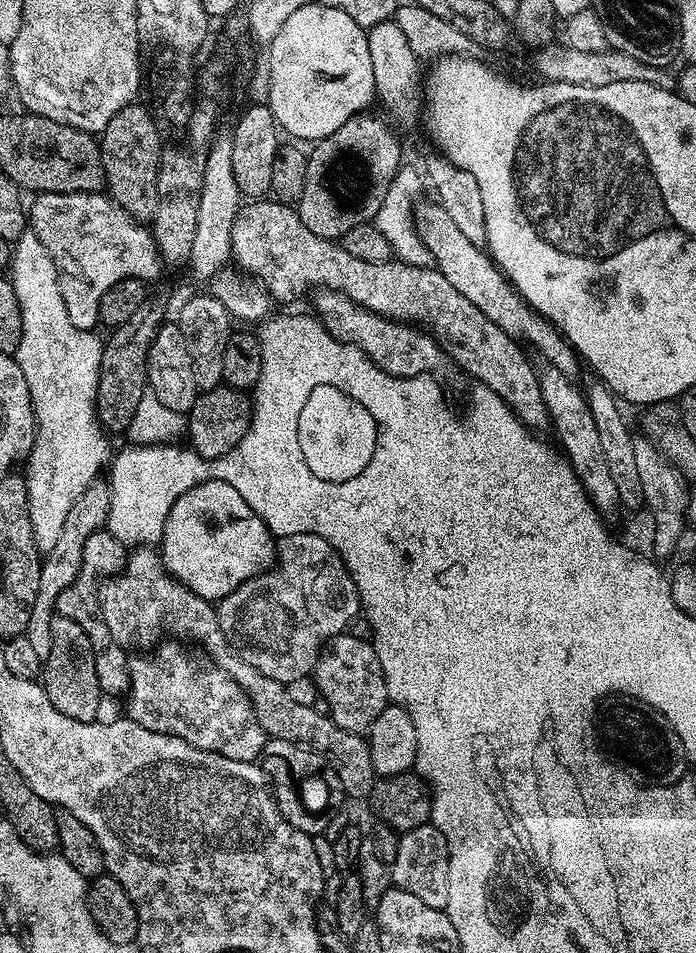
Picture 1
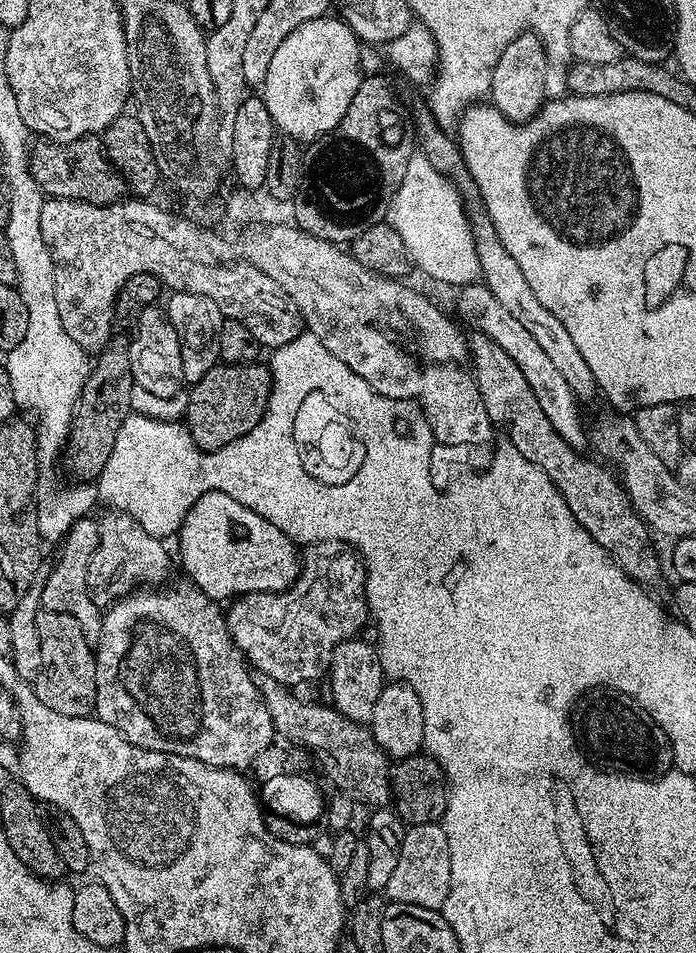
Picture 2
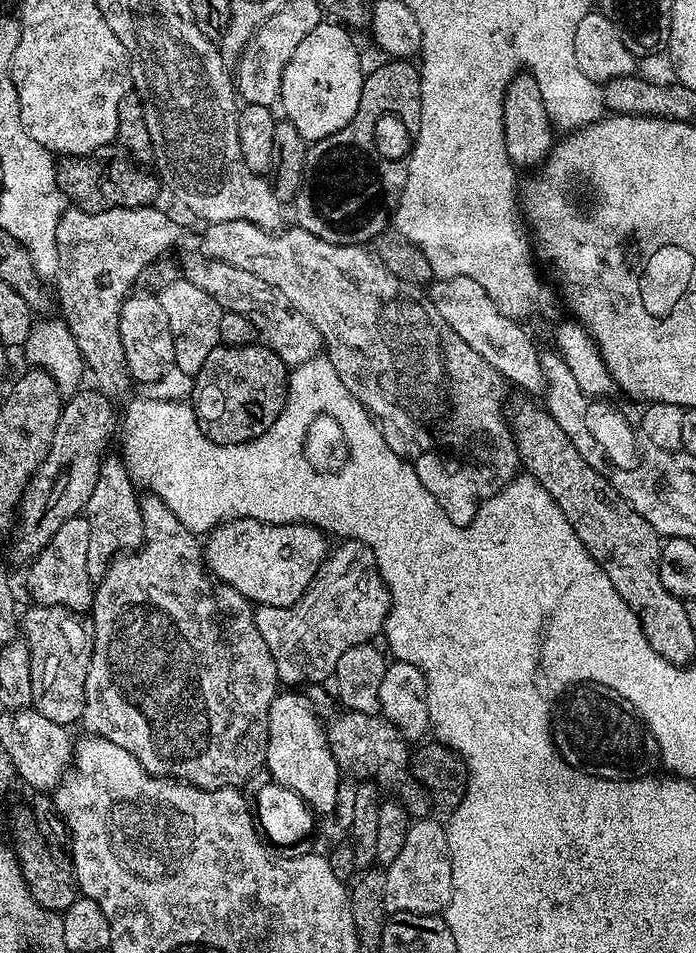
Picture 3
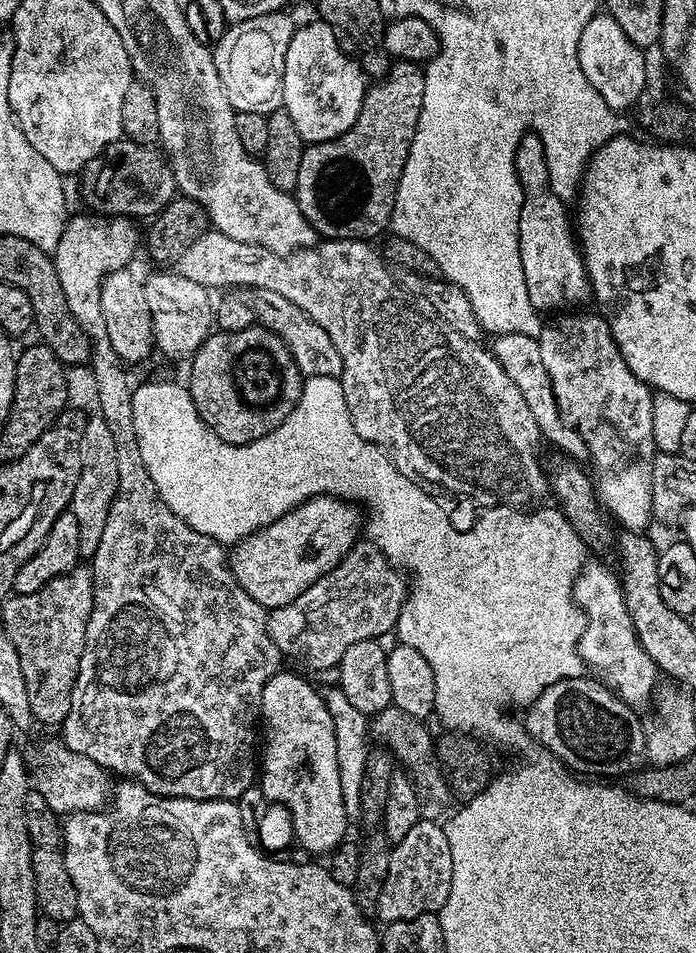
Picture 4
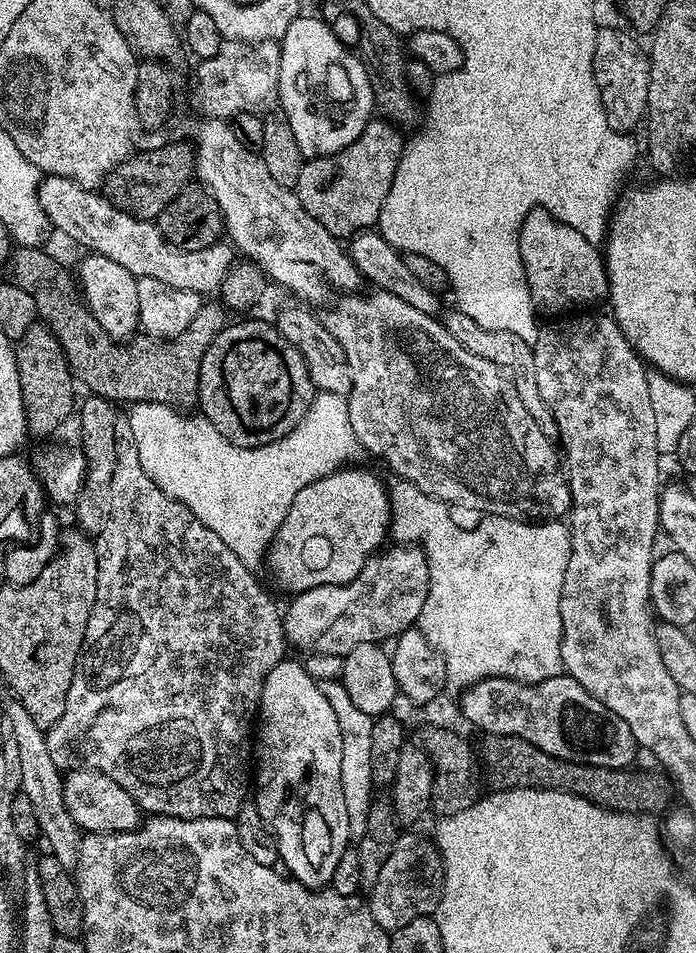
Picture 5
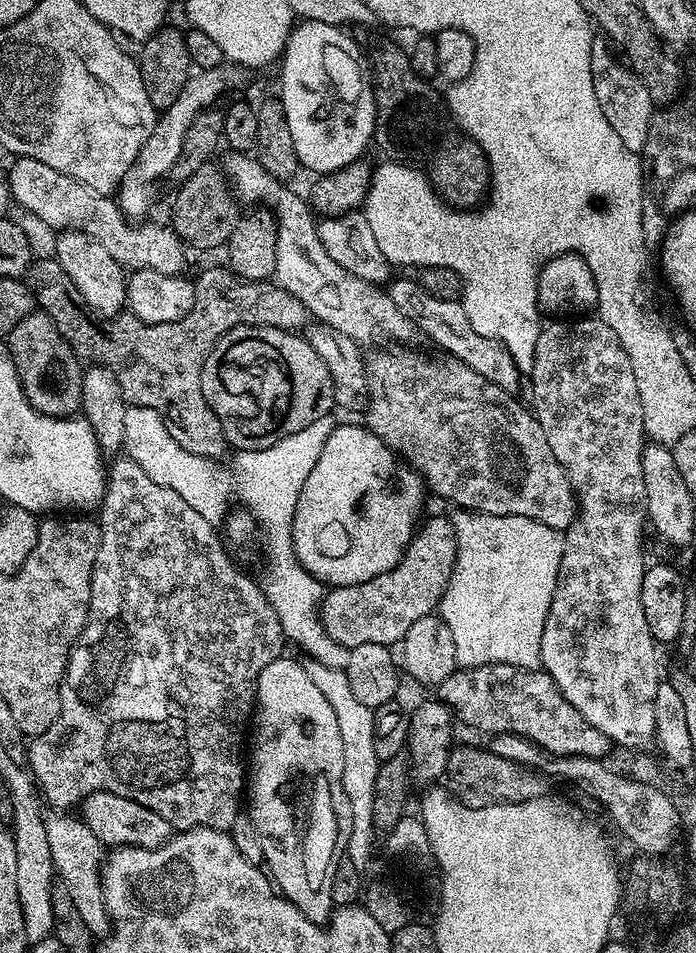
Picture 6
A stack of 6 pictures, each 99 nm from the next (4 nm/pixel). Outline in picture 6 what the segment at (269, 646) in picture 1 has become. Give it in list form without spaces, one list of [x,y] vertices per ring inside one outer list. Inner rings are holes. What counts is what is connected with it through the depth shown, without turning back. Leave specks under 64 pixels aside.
[[[447,515],[432,516],[425,524],[423,521],[417,527],[416,534],[408,544],[408,549],[405,550],[404,557],[398,562],[398,566],[386,570],[386,574],[378,574],[378,578],[370,578],[370,582],[362,582],[345,588],[332,588],[323,597],[319,606],[321,625],[330,639],[349,649],[362,646],[366,642],[389,646],[399,645],[404,639],[406,630],[410,630],[410,626],[414,626],[418,618],[431,616],[439,609],[440,599],[454,570],[456,534],[457,529]]]

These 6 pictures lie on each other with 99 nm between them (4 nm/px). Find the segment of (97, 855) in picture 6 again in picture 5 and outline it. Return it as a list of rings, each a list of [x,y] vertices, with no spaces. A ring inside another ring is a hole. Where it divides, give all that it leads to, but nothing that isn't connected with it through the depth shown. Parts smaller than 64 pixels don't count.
[[[9,699],[3,715],[12,723],[14,738],[18,741],[18,770],[20,775],[19,791],[26,798],[30,798],[30,806],[34,806],[34,814],[38,818],[40,836],[48,843],[47,851],[62,866],[69,870],[75,869],[78,862],[78,850],[82,839],[82,830],[70,818],[64,801],[64,776],[58,766],[54,766],[50,758],[50,750],[46,750],[46,732],[40,728],[30,714],[26,714],[26,706],[22,706],[16,699]]]

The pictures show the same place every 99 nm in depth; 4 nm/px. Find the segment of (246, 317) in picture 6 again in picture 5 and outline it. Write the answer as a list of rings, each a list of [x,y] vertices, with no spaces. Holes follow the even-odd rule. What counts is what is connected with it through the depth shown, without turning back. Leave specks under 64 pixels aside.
[[[13,247],[6,265],[6,271],[8,271],[6,276],[19,288],[26,290],[26,294],[30,294],[30,298],[34,298],[37,317],[42,321],[43,327],[51,330],[54,338],[58,338],[68,363],[68,369],[72,372],[73,381],[77,385],[85,384],[89,388],[87,391],[93,396],[101,396],[113,402],[125,400],[125,405],[128,406],[154,402],[155,404],[168,404],[177,410],[191,409],[188,407],[191,404],[193,407],[197,403],[200,394],[202,358],[206,354],[206,350],[210,350],[210,342],[214,342],[214,338],[218,338],[218,334],[230,320],[224,305],[219,302],[201,303],[198,314],[194,314],[194,322],[190,322],[190,326],[186,326],[186,330],[182,330],[182,334],[178,334],[172,340],[153,340],[150,336],[140,334],[127,342],[121,342],[110,334],[106,334],[106,330],[102,330],[102,326],[98,326],[98,318],[94,318],[94,314],[84,303],[73,273],[71,276],[50,253],[44,251],[48,250],[43,247]]]

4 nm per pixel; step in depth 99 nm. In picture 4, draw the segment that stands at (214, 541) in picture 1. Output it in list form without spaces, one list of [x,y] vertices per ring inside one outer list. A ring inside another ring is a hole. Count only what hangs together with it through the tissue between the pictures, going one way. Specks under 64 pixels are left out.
[[[314,496],[305,504],[291,508],[286,515],[275,520],[270,526],[250,533],[235,545],[230,552],[232,573],[242,590],[246,590],[250,598],[254,598],[254,602],[269,610],[281,608],[294,602],[294,598],[298,598],[307,588],[314,586],[318,578],[334,570],[334,566],[338,566],[340,559],[351,550],[361,536],[362,512],[355,503],[334,496]]]

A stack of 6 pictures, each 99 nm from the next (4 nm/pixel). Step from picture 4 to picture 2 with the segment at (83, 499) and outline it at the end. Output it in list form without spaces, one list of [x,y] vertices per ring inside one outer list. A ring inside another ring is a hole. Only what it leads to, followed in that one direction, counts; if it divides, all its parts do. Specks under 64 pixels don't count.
[[[108,510],[105,513],[98,520],[100,541],[90,558],[86,574],[90,598],[101,610],[141,586],[163,585],[169,579],[167,576],[172,572],[172,564],[174,568],[173,557],[171,560],[164,549],[164,540],[154,538],[154,534],[146,534],[146,530],[142,530],[142,526],[138,526],[128,512]]]

